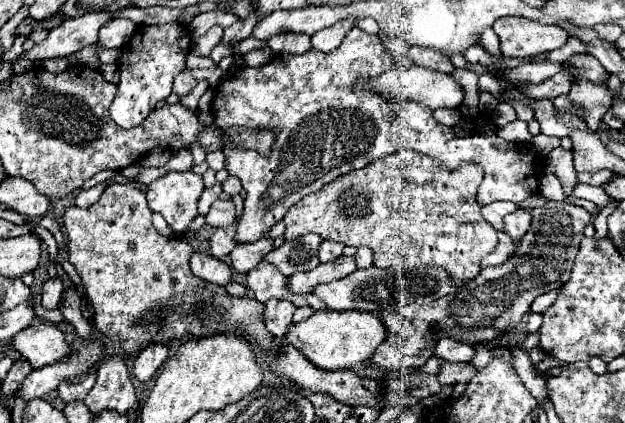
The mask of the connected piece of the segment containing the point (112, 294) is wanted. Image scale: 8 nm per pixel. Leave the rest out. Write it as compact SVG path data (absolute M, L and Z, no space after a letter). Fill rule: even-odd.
M108 185L106 191L102 193L100 201L88 209L80 207L68 207L62 215L62 231L66 237L66 251L68 251L68 261L74 265L74 269L80 275L80 285L84 289L86 301L94 309L92 323L100 331L104 339L118 341L126 357L136 357L144 347L152 343L170 343L170 341L186 341L194 337L210 337L214 333L226 333L226 335L240 335L250 339L252 347L256 351L266 353L266 363L268 369L284 377L302 389L312 389L312 393L328 393L336 401L350 405L350 407L378 407L378 393L380 393L380 383L376 379L362 379L350 369L342 371L326 371L310 363L298 349L292 349L290 345L276 343L278 339L274 335L268 335L268 329L264 327L264 305L256 299L250 297L232 297L224 287L218 287L214 283L208 283L190 271L190 257L194 255L192 245L180 237L166 237L160 235L150 219L152 211L146 203L146 195L138 189L132 189L128 185ZM160 315L164 321L160 327L144 327L148 323L148 317L156 319Z

